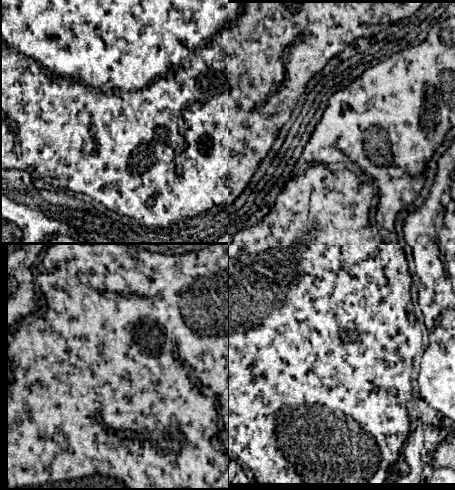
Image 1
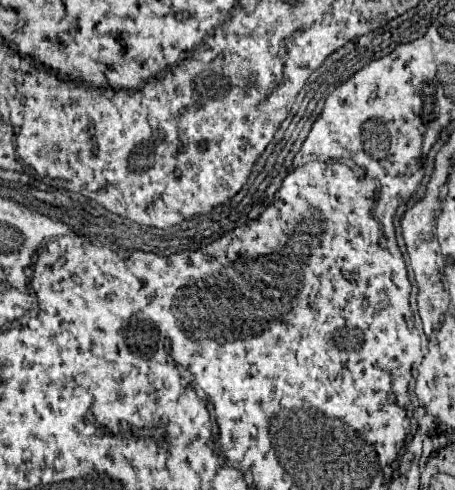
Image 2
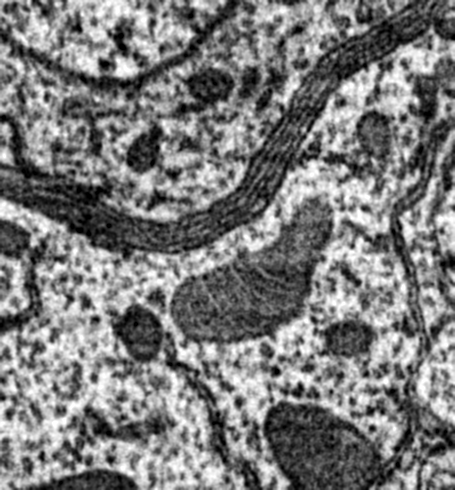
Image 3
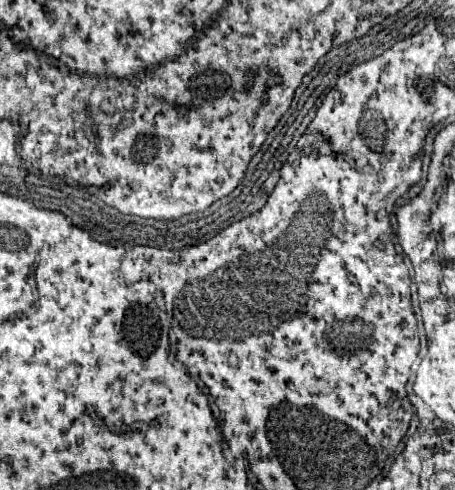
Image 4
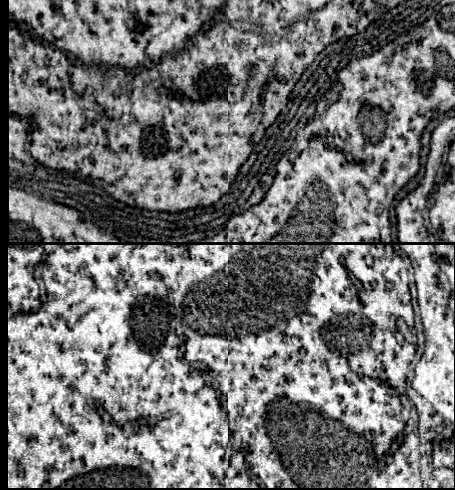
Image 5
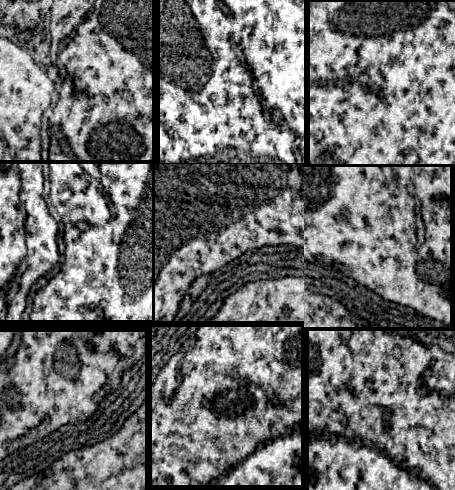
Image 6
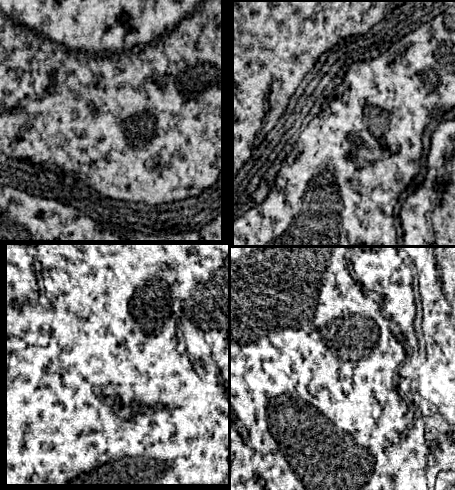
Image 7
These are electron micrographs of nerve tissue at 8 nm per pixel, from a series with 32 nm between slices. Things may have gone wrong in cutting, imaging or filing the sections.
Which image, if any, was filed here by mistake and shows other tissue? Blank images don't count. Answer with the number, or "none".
none

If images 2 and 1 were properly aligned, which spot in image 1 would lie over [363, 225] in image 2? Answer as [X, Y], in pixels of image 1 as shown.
[363, 228]

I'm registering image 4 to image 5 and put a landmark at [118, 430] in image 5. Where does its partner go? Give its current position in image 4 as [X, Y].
[110, 432]

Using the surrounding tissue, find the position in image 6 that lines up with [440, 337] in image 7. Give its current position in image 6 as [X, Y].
[26, 136]

